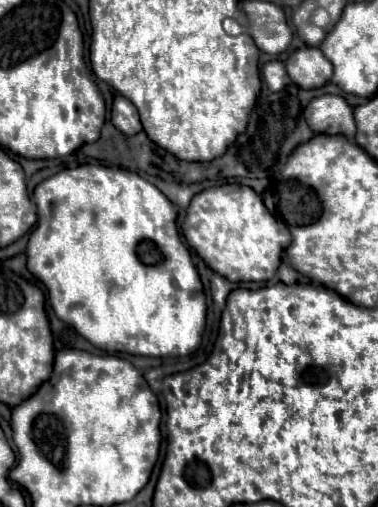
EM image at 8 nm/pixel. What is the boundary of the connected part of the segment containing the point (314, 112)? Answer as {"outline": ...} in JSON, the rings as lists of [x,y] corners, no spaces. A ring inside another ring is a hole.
{"outline":[[[323,94],[313,98],[303,110],[307,124],[315,134],[343,134],[349,140],[355,136],[353,108],[335,94]]]}

